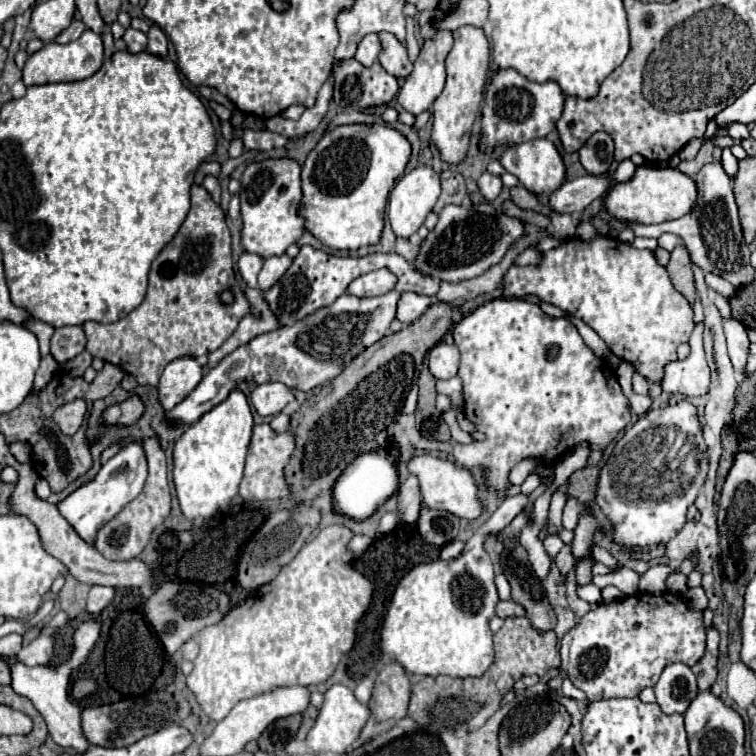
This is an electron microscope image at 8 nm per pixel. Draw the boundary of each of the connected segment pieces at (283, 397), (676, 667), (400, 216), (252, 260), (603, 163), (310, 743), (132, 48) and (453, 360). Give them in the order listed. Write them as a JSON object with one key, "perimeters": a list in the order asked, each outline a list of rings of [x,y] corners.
{"perimeters":[[[[263,383],[263,385],[257,385],[251,393],[251,403],[261,417],[281,413],[283,407],[293,399],[295,397],[291,389],[283,383]]],[[[685,663],[667,665],[655,685],[657,705],[665,715],[685,713],[689,703],[697,697],[697,693],[699,689],[695,675]]],[[[419,165],[413,171],[405,173],[393,187],[391,195],[389,195],[389,221],[393,227],[393,233],[397,237],[411,237],[413,233],[417,233],[417,229],[423,225],[427,213],[433,209],[435,201],[439,199],[441,187],[439,187],[439,175],[433,171],[433,167],[429,165]]],[[[243,253],[239,257],[239,273],[243,277],[243,281],[247,283],[247,287],[257,287],[257,275],[261,271],[261,257],[257,255],[249,255],[249,253]]],[[[595,133],[585,147],[581,147],[579,161],[589,175],[605,175],[613,163],[613,139],[607,133]]],[[[333,685],[323,699],[323,707],[319,709],[319,715],[315,719],[315,725],[311,727],[311,731],[307,733],[307,747],[313,753],[335,753],[335,755],[343,755],[353,741],[359,737],[361,727],[367,723],[369,719],[369,707],[361,705],[353,691],[343,687],[343,685]]],[[[127,29],[123,35],[123,41],[127,43],[129,53],[141,53],[147,49],[147,35],[135,29]]],[[[441,341],[429,351],[429,371],[435,379],[451,379],[459,369],[459,349],[455,343]]]]}

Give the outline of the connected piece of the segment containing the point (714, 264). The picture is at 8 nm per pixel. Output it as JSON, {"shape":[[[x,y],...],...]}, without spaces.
{"shape":[[[707,163],[695,175],[695,183],[699,189],[699,197],[695,207],[675,221],[665,221],[659,225],[641,225],[641,223],[625,223],[625,227],[633,229],[637,237],[649,237],[649,231],[671,231],[685,241],[685,247],[691,255],[691,261],[701,267],[705,273],[719,275],[727,279],[731,285],[745,287],[753,281],[755,269],[749,265],[749,247],[743,241],[743,231],[737,217],[737,205],[733,197],[733,179],[725,173],[721,163]]]}

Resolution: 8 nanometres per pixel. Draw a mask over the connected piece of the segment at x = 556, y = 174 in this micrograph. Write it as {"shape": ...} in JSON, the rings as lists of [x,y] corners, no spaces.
{"shape":[[[531,139],[507,147],[499,161],[523,187],[537,193],[541,203],[545,203],[545,199],[565,181],[563,159],[549,139]]]}

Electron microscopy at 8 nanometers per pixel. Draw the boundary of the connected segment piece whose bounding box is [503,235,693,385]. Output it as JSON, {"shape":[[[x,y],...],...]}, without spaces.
{"shape":[[[597,235],[591,241],[583,241],[581,237],[569,237],[559,247],[543,253],[537,265],[527,267],[511,267],[503,275],[503,295],[511,297],[525,297],[537,295],[541,301],[551,303],[573,317],[583,319],[607,345],[609,349],[625,359],[627,363],[635,365],[635,369],[649,381],[661,385],[663,369],[667,363],[677,359],[677,347],[689,341],[693,331],[693,307],[691,303],[673,287],[669,281],[667,269],[657,263],[653,251],[635,249],[629,243],[623,243],[615,237]]]}

